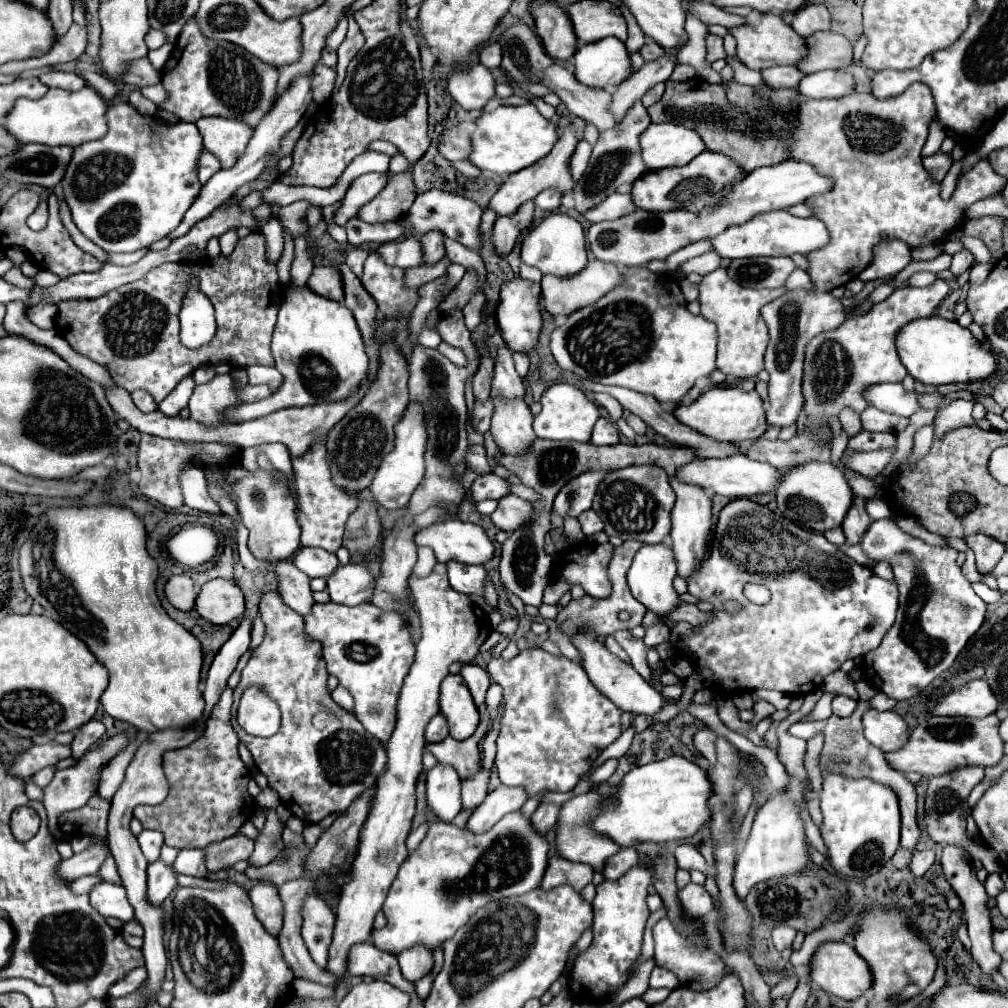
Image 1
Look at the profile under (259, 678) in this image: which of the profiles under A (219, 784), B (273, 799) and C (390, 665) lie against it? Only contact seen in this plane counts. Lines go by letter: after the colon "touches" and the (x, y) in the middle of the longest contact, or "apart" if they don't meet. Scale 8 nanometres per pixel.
A: touches (235, 731)
B: touches (277, 792)
C: touches (318, 644)

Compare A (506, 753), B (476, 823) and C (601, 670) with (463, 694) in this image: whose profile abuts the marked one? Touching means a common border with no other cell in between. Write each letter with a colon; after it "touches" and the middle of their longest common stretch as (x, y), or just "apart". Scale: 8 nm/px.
A: apart
B: apart
C: apart

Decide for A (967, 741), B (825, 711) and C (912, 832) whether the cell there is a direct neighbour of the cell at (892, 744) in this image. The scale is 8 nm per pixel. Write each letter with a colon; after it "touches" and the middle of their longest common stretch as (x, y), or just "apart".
A: touches (901, 746)
B: apart
C: touches (864, 733)

